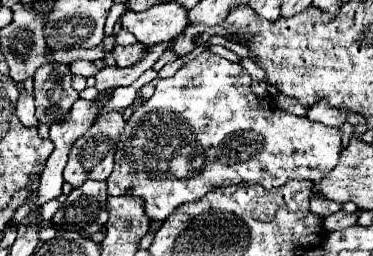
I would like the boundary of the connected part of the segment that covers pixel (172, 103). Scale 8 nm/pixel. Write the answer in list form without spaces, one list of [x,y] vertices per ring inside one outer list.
[[[208,49],[198,55],[194,61],[188,61],[186,65],[182,65],[174,77],[170,79],[160,79],[156,85],[154,95],[132,113],[132,117],[126,121],[124,131],[120,133],[120,139],[116,143],[116,153],[114,153],[114,171],[110,173],[110,177],[106,179],[108,185],[108,195],[136,195],[144,201],[144,211],[148,215],[150,221],[164,221],[178,205],[188,203],[188,201],[198,201],[202,199],[208,191],[214,191],[216,187],[228,187],[228,185],[238,185],[238,183],[254,183],[254,185],[262,185],[266,189],[272,187],[280,187],[284,183],[288,183],[290,179],[306,179],[306,181],[316,181],[320,179],[326,171],[334,169],[338,163],[338,155],[342,151],[342,141],[340,141],[340,131],[334,127],[326,127],[322,123],[310,121],[308,117],[298,117],[298,115],[290,115],[280,111],[274,101],[256,97],[250,91],[250,81],[252,77],[238,65],[232,63],[220,55],[212,55]]]

